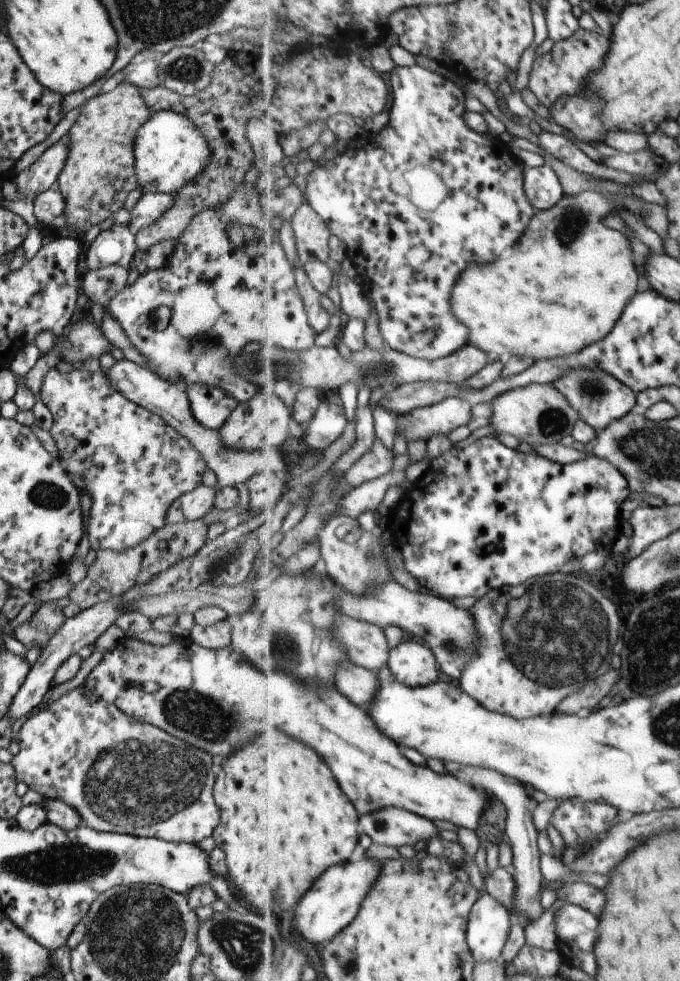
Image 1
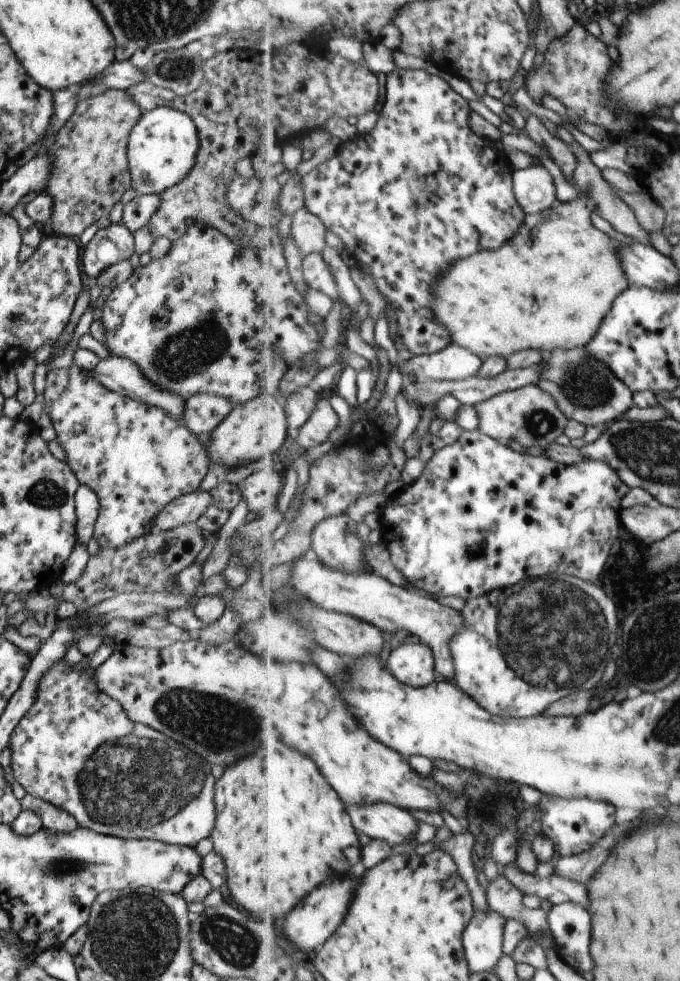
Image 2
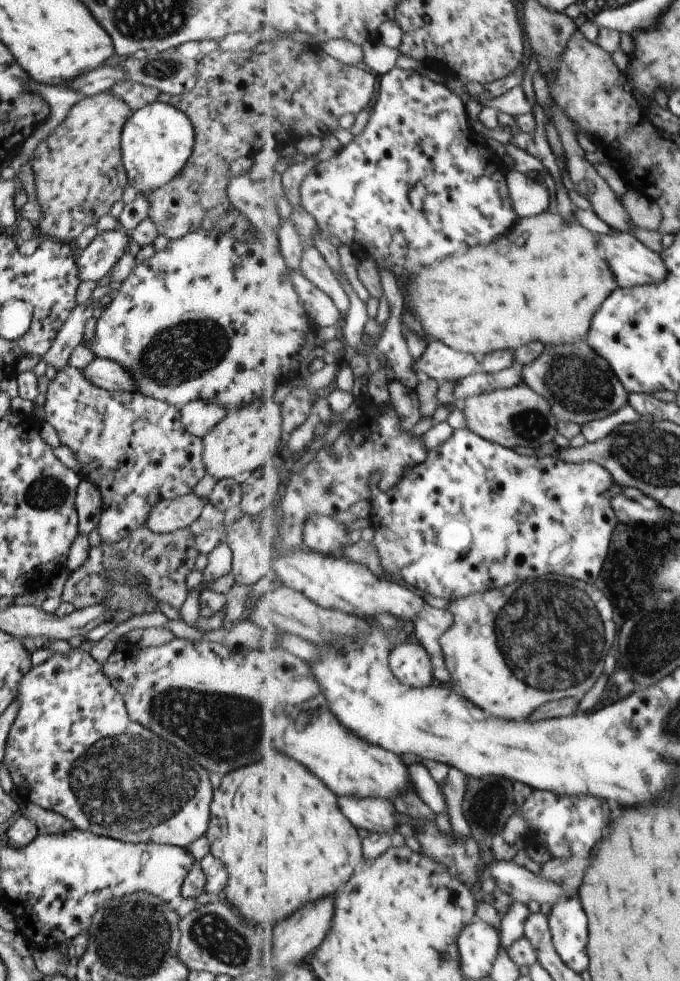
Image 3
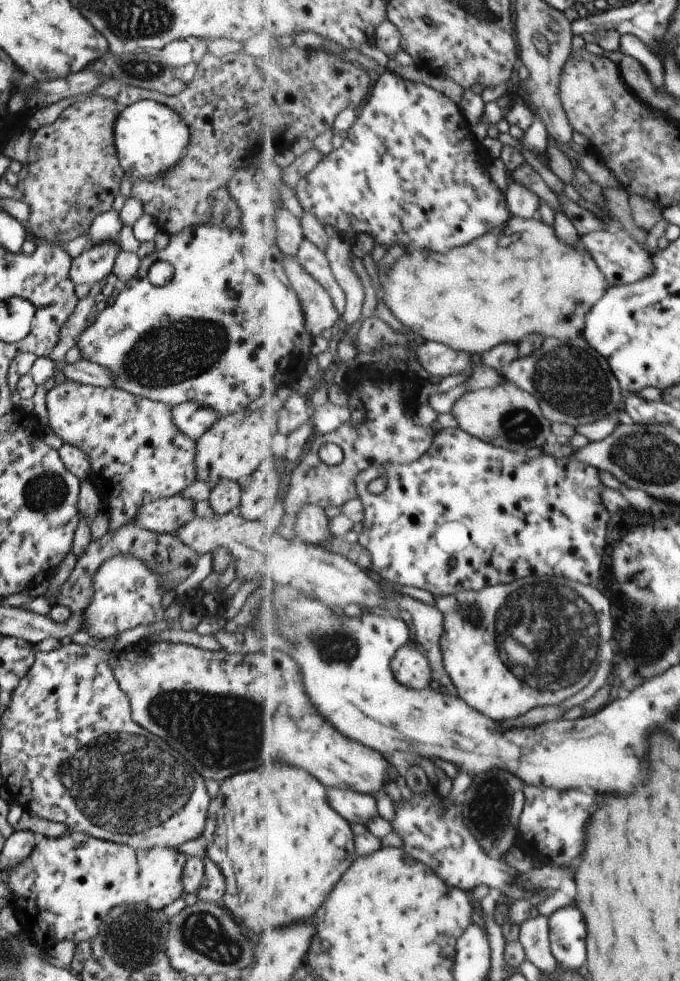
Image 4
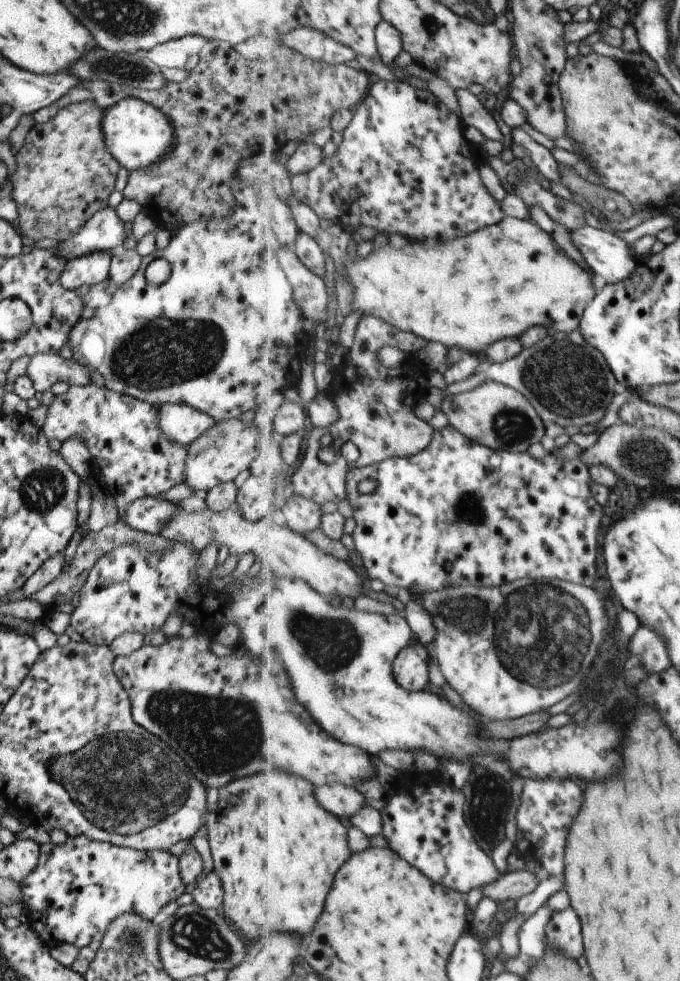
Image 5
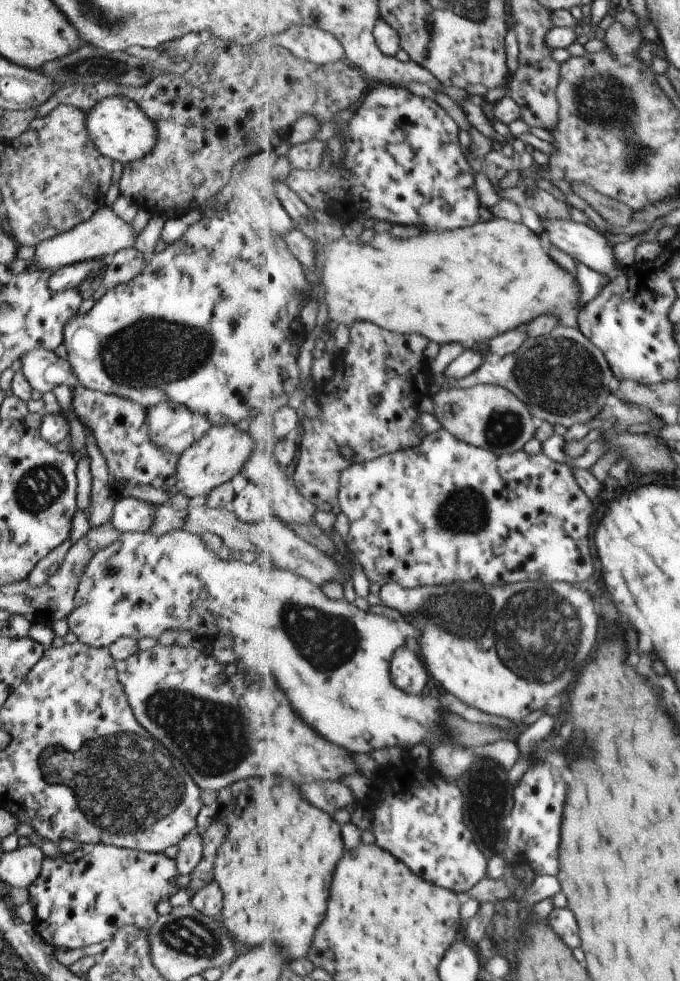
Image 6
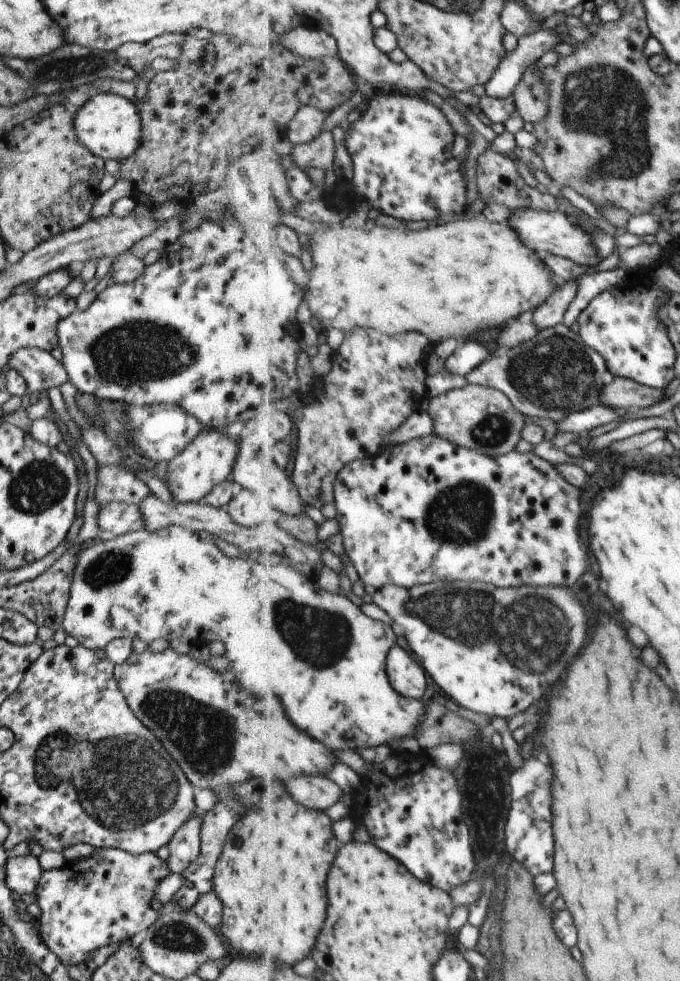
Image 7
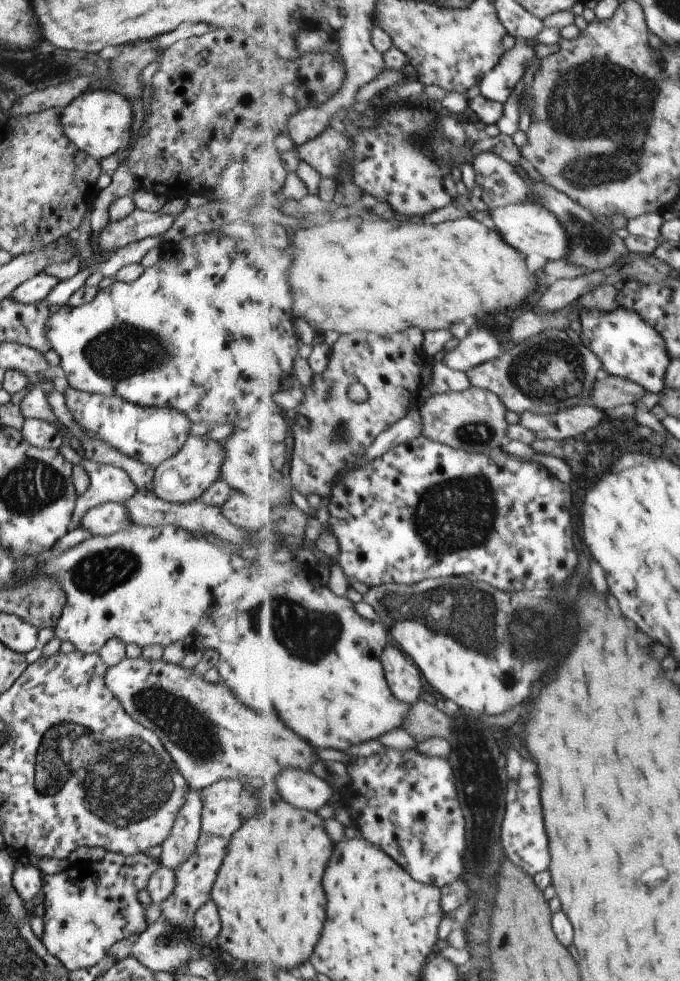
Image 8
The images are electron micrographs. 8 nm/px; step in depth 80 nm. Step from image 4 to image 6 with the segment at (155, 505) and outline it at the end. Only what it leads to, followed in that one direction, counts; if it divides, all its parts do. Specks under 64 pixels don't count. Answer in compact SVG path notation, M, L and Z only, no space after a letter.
M122 497L113 504L109 524L119 533L146 532L149 531L151 520L153 505L137 498Z

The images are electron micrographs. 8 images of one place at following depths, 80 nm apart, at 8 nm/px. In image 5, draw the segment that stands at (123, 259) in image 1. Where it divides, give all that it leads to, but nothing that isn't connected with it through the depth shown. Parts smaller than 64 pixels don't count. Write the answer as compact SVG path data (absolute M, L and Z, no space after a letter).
M91 252L68 260L60 275L60 286L75 290L85 284L88 287L108 278L110 252Z

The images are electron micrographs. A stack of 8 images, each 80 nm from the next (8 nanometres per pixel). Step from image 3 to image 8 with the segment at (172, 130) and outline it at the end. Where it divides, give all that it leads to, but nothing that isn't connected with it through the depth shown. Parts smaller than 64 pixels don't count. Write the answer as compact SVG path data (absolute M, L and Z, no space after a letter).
M88 91L59 109L59 126L63 136L97 162L111 154L119 155L129 148L131 125L131 106L118 92Z

